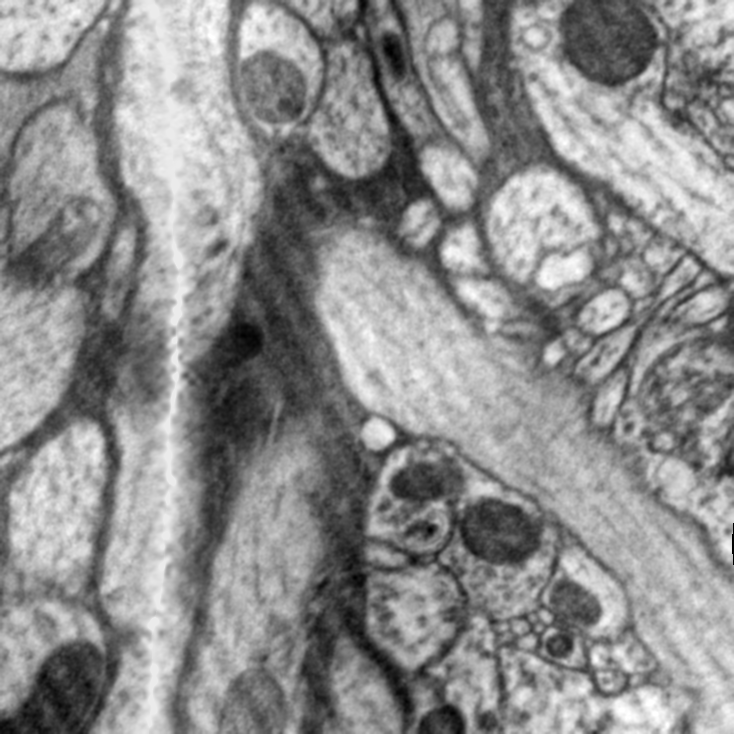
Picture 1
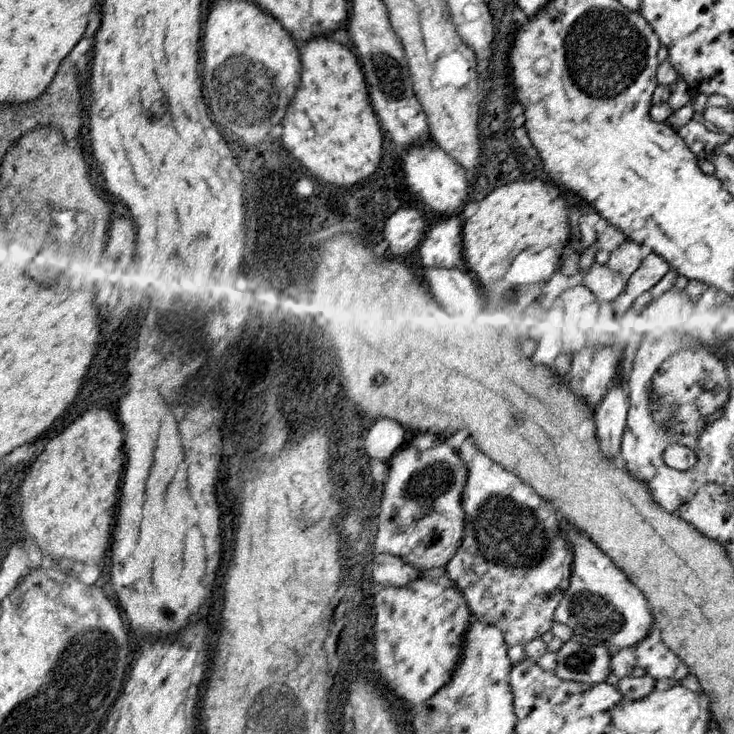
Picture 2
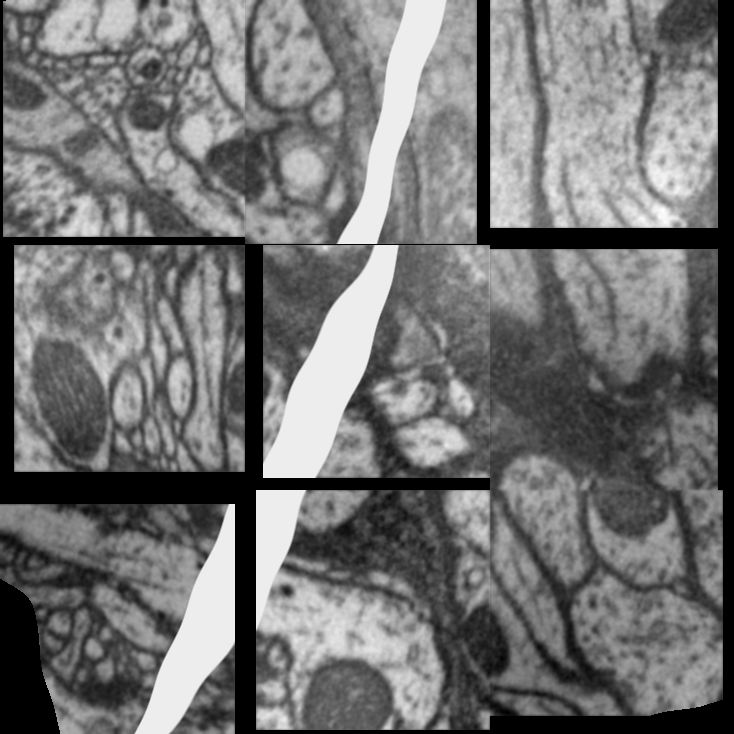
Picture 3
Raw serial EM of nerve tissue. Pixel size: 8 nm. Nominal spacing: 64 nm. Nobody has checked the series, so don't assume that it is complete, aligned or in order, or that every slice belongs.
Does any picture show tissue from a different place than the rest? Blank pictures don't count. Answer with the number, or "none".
none

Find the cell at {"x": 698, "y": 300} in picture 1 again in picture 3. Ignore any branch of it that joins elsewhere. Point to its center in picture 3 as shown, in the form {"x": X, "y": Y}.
{"x": 128, "y": 399}

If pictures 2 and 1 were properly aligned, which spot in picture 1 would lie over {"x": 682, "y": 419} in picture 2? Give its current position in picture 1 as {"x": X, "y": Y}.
{"x": 677, "y": 405}

